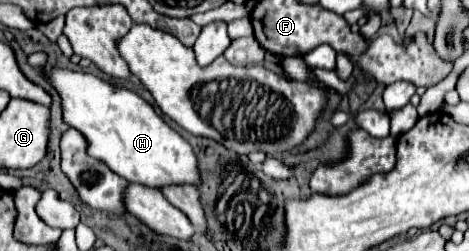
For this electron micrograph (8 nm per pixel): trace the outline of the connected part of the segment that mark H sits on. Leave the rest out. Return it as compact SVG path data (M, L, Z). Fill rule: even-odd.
M52 69L50 81L62 97L64 121L88 139L88 155L104 161L130 183L162 189L166 185L200 185L196 153L168 123L130 89L114 87L94 75L68 69Z

